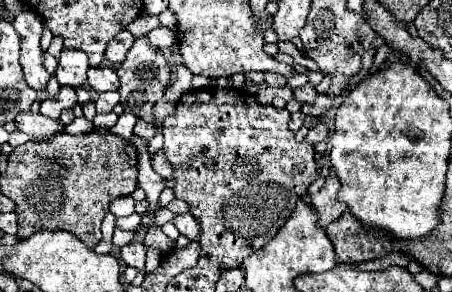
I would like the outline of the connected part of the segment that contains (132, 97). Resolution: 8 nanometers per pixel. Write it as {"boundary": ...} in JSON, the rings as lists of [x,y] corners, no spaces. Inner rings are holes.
{"boundary":[[[145,36],[137,38],[133,48],[129,50],[127,58],[117,68],[117,74],[119,74],[119,80],[121,80],[119,94],[121,94],[121,104],[123,104],[125,112],[131,112],[137,118],[143,118],[143,120],[151,122],[153,106],[157,104],[157,100],[161,100],[163,90],[169,86],[171,68],[169,68],[169,62],[165,60],[165,56],[159,50],[151,48]]]}

